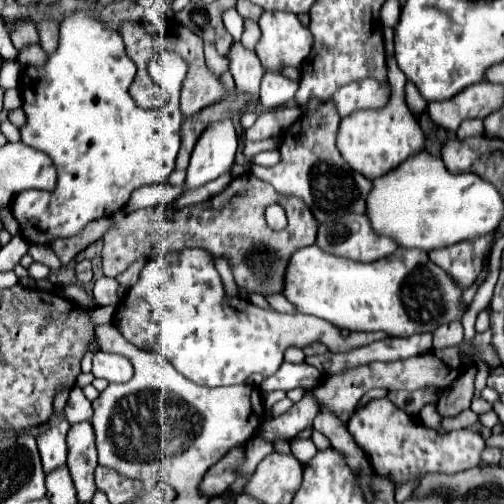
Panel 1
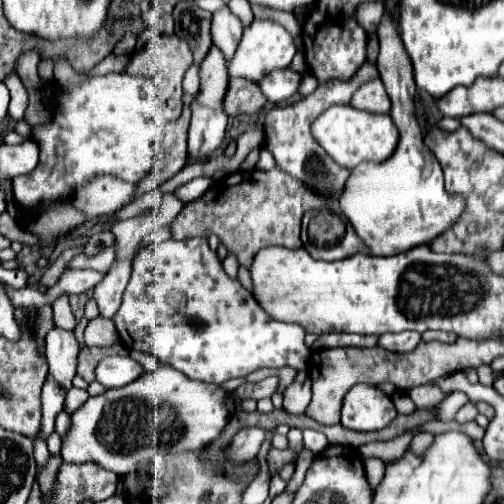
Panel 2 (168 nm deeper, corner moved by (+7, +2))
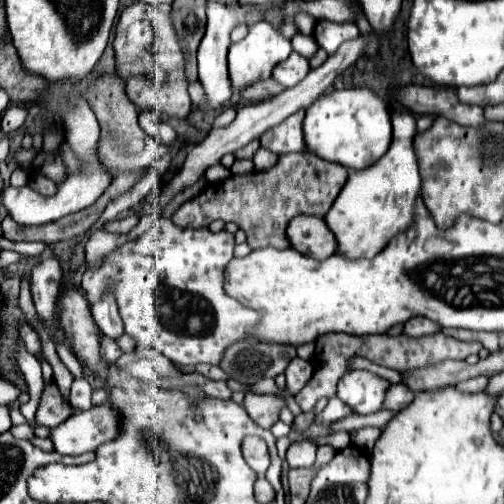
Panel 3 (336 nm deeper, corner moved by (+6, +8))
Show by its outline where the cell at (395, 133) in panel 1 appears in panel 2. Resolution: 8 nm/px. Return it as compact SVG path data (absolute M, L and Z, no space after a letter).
M348 104L330 106L312 124L312 136L326 150L326 154L340 166L352 170L360 162L384 162L392 156L398 144L398 130L388 114L360 112Z

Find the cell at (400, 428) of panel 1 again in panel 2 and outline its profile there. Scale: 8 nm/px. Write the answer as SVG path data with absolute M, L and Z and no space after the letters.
M356 384L342 402L342 426L358 432L386 428L396 418L396 408L380 388Z

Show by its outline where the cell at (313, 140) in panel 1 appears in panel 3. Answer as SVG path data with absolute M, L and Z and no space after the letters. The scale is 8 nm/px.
M297 110L289 118L285 118L281 124L273 126L269 132L265 132L259 142L265 150L271 150L275 154L289 154L289 152L305 152L305 138L303 138L303 118L305 110Z

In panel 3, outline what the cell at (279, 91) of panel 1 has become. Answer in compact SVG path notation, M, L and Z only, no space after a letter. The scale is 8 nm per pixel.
M291 52L291 56L287 60L283 60L281 64L275 66L273 70L273 80L279 82L283 88L293 88L295 84L299 84L307 74L309 74L309 62L305 56Z

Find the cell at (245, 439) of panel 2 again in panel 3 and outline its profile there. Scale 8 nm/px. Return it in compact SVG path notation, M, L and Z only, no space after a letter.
M247 394L243 406L255 424L269 430L279 418L279 410L285 406L285 402L271 394Z

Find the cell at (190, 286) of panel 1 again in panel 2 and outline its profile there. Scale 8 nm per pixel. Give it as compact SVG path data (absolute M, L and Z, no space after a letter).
M206 238L166 240L162 244L144 246L134 258L132 278L126 286L122 306L114 316L120 340L128 350L138 350L160 358L164 364L180 370L192 380L222 384L230 378L242 378L260 368L291 366L307 370L311 352L306 352L304 328L272 320L254 296L224 272L224 266Z

